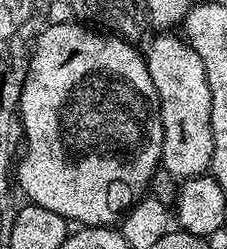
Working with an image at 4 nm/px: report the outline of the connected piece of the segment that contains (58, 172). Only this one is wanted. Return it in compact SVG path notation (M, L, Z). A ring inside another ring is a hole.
M79 22L51 24L45 34L41 36L40 42L32 50L28 76L25 78L20 100L25 151L17 164L17 188L18 191L20 188L27 195L26 199L30 203L41 206L45 210L53 210L53 214L61 214L61 218L65 218L69 222L75 223L76 220L76 225L102 228L114 225L127 209L138 204L144 193L148 191L153 174L161 167L163 159L163 127L161 126L157 90L153 86L153 78L149 78L147 61L144 53L140 49L138 52L135 48L138 47L132 41L124 40L122 36L104 34L102 31L92 30Z

